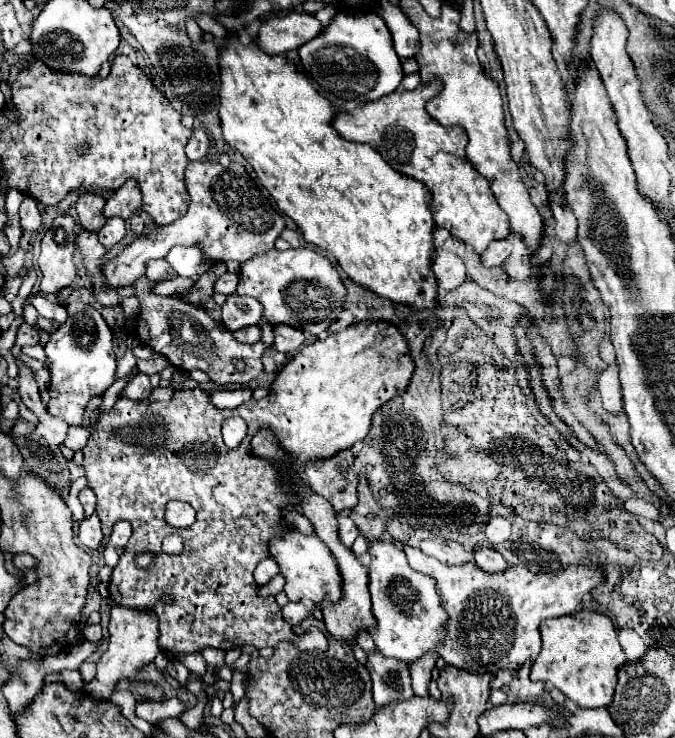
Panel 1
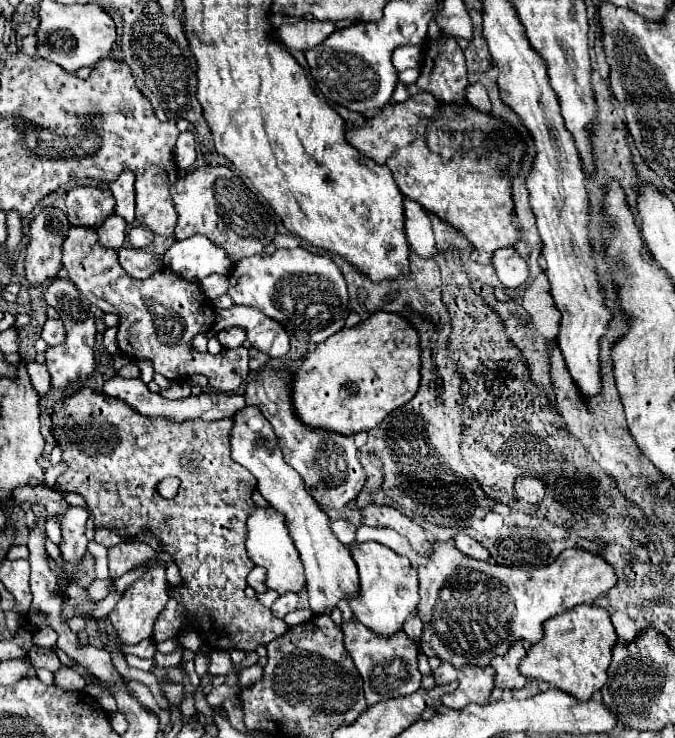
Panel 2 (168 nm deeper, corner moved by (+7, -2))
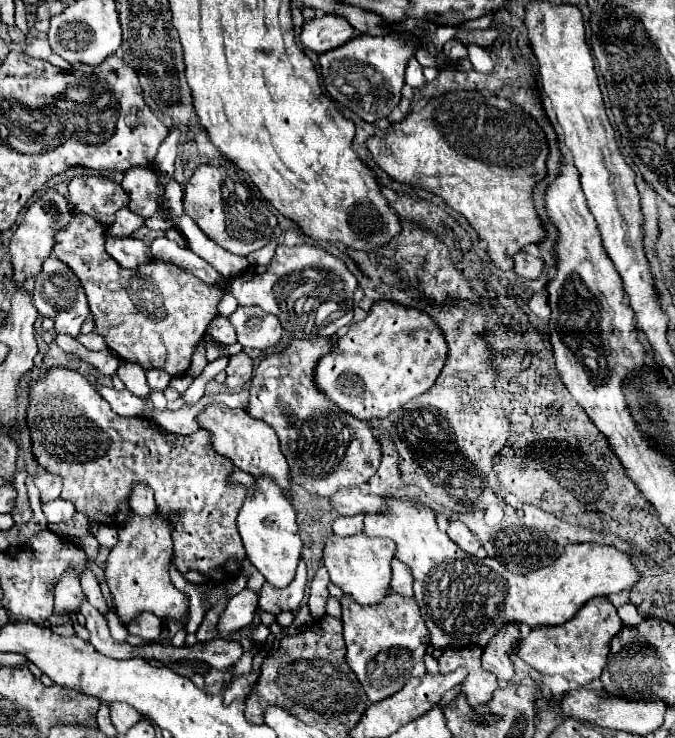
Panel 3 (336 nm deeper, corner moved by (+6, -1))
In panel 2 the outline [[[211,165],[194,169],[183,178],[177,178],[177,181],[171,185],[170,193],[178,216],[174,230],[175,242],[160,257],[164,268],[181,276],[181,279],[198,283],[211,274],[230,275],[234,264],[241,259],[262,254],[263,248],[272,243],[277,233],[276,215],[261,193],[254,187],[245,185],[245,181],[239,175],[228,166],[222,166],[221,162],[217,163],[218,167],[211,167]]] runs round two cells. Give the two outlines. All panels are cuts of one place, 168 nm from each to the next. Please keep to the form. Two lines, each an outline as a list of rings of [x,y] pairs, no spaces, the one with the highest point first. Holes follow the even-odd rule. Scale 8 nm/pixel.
[[[228,166],[199,167],[177,178],[170,187],[173,204],[178,216],[175,226],[175,240],[185,240],[192,235],[201,234],[212,243],[221,246],[233,263],[245,257],[262,254],[263,248],[272,243],[277,233],[276,215],[261,193],[245,185],[245,181]]]
[[[201,234],[175,240],[160,259],[164,268],[181,279],[198,283],[211,274],[228,276],[234,269],[228,253]]]

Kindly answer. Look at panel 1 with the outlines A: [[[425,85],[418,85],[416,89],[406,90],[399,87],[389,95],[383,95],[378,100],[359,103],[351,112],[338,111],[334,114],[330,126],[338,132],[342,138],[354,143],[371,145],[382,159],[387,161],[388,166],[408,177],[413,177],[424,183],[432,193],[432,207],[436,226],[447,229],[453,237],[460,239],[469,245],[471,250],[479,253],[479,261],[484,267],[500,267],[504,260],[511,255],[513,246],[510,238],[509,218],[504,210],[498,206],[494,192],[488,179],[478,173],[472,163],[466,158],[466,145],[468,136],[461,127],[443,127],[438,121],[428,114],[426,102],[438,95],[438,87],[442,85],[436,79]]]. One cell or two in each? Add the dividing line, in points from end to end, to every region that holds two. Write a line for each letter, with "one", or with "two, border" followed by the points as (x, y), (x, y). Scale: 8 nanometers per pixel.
A: two, border (508, 238), (494, 239), (479, 254)

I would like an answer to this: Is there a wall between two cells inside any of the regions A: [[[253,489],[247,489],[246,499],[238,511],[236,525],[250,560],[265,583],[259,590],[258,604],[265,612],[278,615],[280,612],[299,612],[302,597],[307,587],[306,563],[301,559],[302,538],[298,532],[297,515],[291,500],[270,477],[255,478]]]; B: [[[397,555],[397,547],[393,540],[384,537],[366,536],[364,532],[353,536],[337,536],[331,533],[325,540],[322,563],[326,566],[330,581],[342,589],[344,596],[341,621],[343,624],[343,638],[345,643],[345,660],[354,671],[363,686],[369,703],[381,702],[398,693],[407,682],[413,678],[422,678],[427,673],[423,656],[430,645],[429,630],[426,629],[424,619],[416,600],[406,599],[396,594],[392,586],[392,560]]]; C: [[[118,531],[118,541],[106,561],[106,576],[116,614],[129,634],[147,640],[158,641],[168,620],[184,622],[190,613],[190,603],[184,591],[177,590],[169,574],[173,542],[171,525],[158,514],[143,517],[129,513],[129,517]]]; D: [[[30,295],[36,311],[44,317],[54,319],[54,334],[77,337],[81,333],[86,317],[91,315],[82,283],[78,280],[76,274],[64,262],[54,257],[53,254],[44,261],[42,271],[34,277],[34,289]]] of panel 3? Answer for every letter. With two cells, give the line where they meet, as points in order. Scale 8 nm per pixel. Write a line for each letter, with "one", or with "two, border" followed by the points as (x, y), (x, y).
A: two, border (301, 559), (287, 585), (273, 587), (265, 583)
B: two, border (392, 590), (378, 603), (373, 605), (362, 605), (348, 595), (345, 595)
C: two, border (164, 621), (154, 613), (143, 612), (127, 627)
D: one

